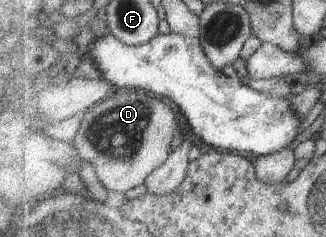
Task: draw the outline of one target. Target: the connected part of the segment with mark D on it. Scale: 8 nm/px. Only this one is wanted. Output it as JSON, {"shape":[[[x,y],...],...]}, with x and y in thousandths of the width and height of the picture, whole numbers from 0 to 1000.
{"shape":[[[436,376],[359,380],[353,409],[258,481],[230,616],[255,679],[291,696],[322,797],[383,814],[445,776],[457,738],[528,650],[537,485],[488,414]]]}

